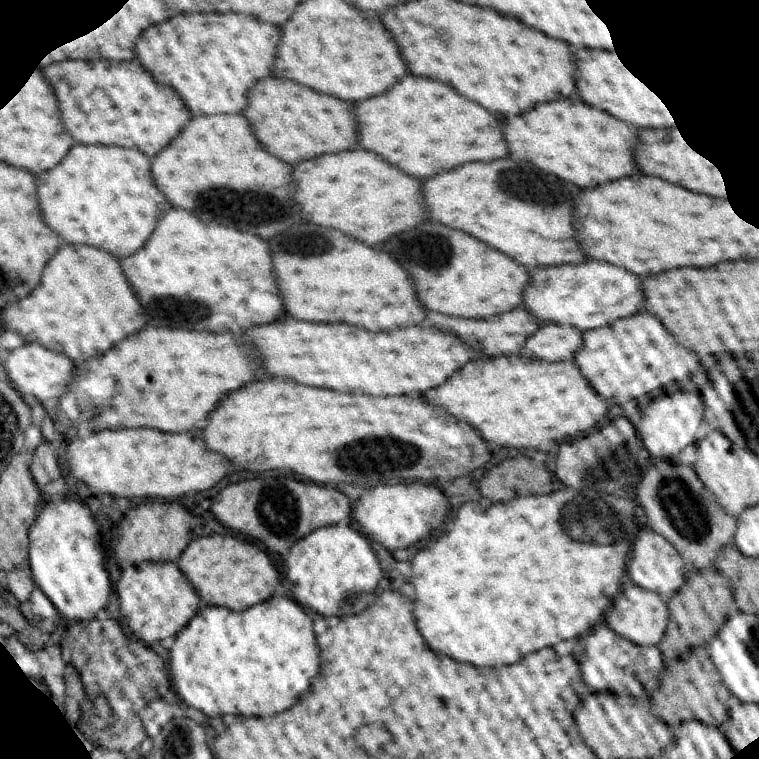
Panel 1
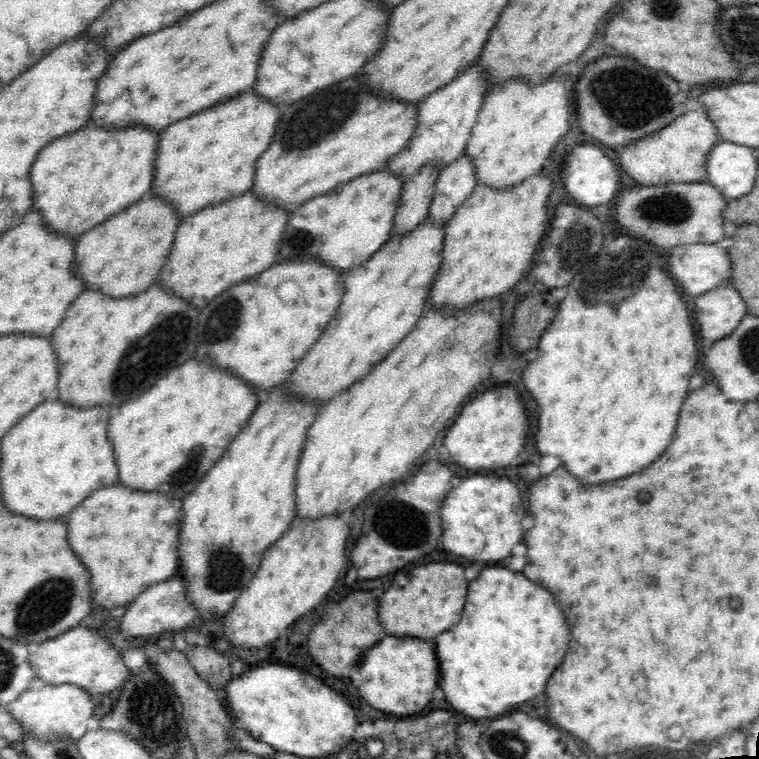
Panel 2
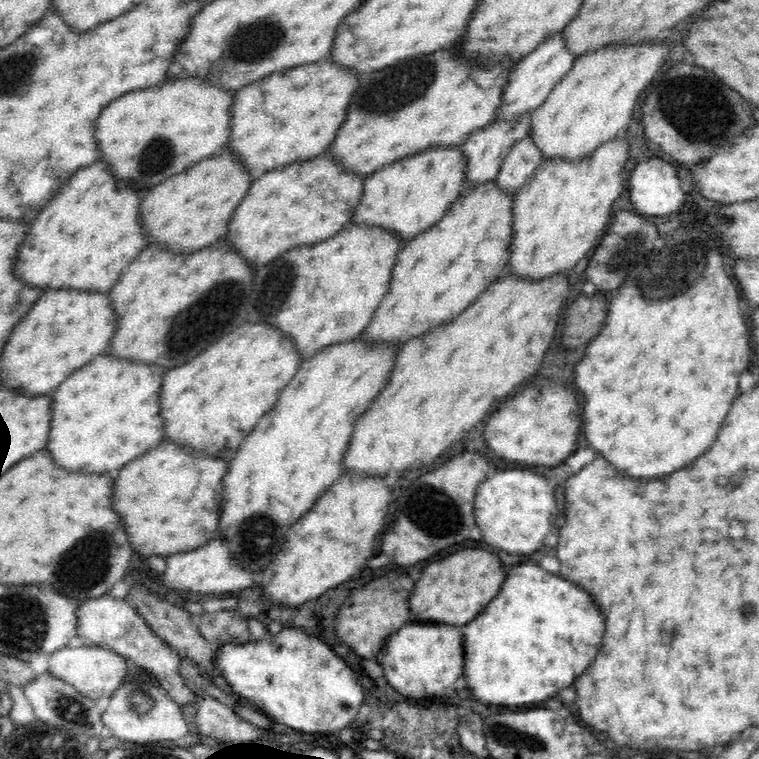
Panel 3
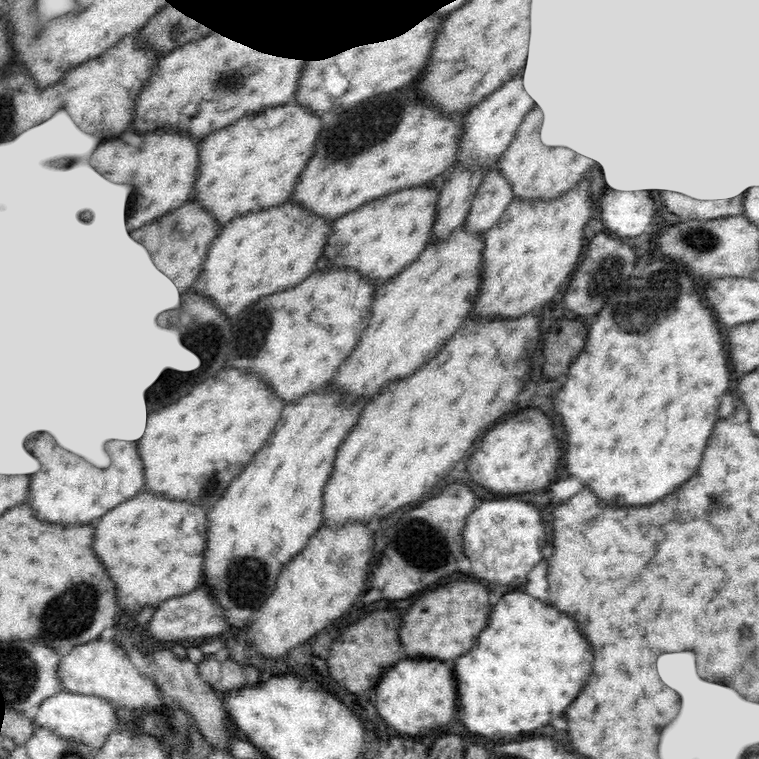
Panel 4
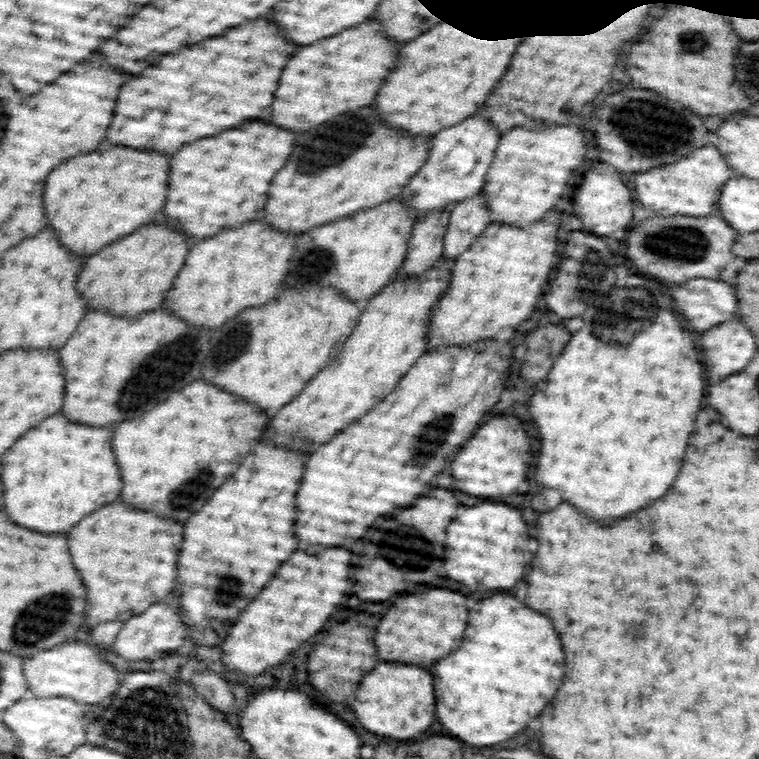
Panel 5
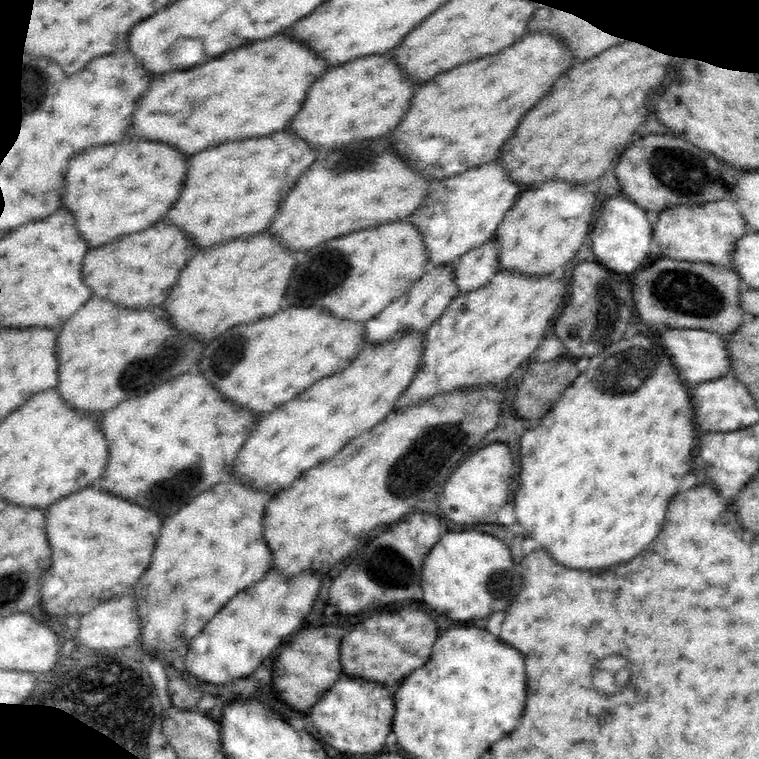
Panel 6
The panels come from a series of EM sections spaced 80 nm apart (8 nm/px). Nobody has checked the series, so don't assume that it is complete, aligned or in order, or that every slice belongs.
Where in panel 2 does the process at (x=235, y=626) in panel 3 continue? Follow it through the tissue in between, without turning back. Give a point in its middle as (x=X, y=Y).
(x=215, y=668)

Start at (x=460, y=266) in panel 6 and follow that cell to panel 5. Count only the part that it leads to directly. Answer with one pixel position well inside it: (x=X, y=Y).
(x=467, y=221)

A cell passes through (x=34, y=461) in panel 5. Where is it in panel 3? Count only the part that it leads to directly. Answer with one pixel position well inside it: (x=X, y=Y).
(x=102, y=417)

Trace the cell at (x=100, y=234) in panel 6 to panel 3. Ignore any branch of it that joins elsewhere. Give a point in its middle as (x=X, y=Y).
(x=150, y=134)

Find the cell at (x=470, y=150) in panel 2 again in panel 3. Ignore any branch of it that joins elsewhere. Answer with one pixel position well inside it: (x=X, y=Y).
(x=593, y=103)

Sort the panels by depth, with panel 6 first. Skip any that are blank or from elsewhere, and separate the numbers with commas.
6, 1, 5, 2, 4, 3

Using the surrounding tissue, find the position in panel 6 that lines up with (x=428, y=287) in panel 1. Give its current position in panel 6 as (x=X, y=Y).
(x=355, y=298)

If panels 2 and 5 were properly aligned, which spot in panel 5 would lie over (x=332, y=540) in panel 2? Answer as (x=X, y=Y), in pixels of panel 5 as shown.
(x=338, y=559)

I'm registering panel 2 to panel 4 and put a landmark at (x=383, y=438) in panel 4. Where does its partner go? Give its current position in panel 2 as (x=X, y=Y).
(x=360, y=415)

